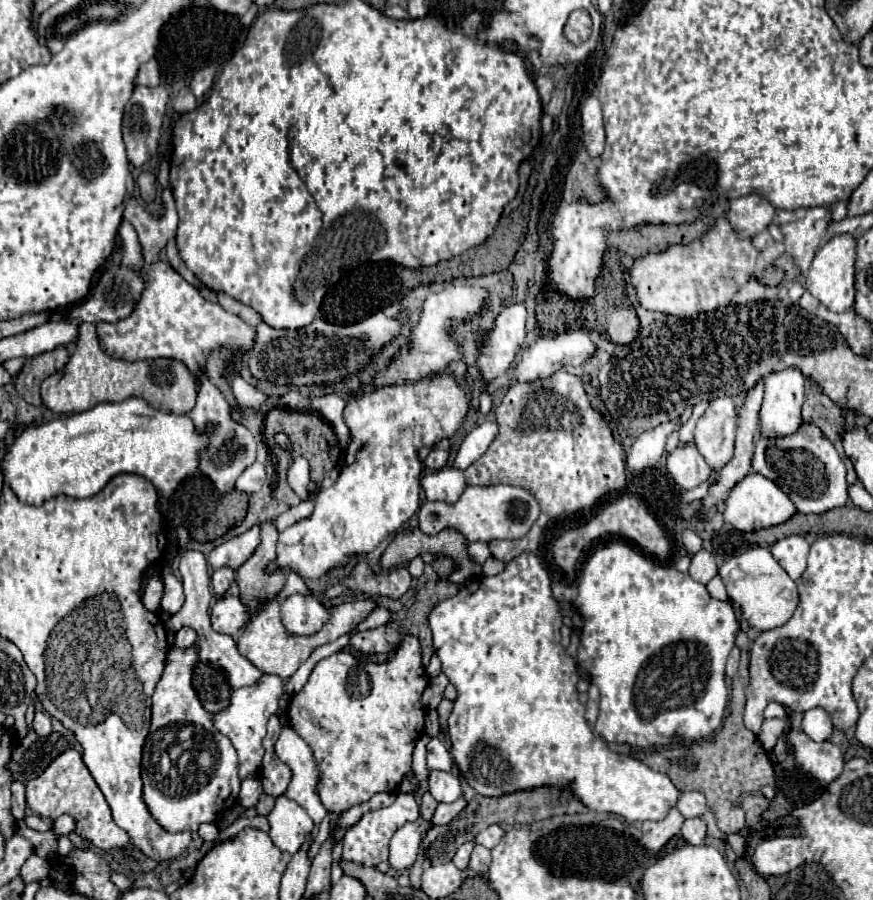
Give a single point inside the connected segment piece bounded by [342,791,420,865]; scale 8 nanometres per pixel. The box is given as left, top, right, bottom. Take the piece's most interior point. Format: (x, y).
(366, 842)

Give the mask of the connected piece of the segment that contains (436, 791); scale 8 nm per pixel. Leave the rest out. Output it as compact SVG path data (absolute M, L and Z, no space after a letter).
M430 771L428 791L436 801L442 801L442 803L452 803L458 797L462 797L462 787L458 777L446 771Z

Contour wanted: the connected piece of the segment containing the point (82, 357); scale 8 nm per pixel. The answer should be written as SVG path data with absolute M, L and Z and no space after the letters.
M82 323L78 329L76 349L70 355L66 367L42 383L44 405L54 413L78 413L92 409L92 405L98 405L100 401L124 401L128 397L142 397L154 409L182 415L188 413L196 403L196 379L184 363L174 359L130 363L108 357L100 349L96 327L92 323Z

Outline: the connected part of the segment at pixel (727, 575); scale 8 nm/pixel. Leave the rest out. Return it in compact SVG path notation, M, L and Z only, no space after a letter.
M752 547L742 555L730 557L720 567L718 573L722 575L722 579L728 587L728 595L740 597L742 615L750 623L750 627L756 627L760 631L780 627L796 611L796 605L798 605L796 583L790 579L790 575L780 567L780 563L772 557L770 549L766 549L766 547Z

